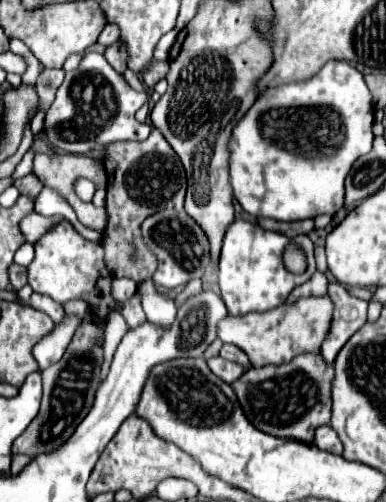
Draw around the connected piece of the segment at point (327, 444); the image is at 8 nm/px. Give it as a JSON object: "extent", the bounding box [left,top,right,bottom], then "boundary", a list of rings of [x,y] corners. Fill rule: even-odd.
{"extent":[314,426,344,454],"boundary":[[[322,426],[322,428],[316,430],[314,444],[316,444],[320,450],[332,452],[332,454],[342,454],[342,450],[344,450],[344,446],[342,446],[338,434],[336,434],[330,426]]]}

